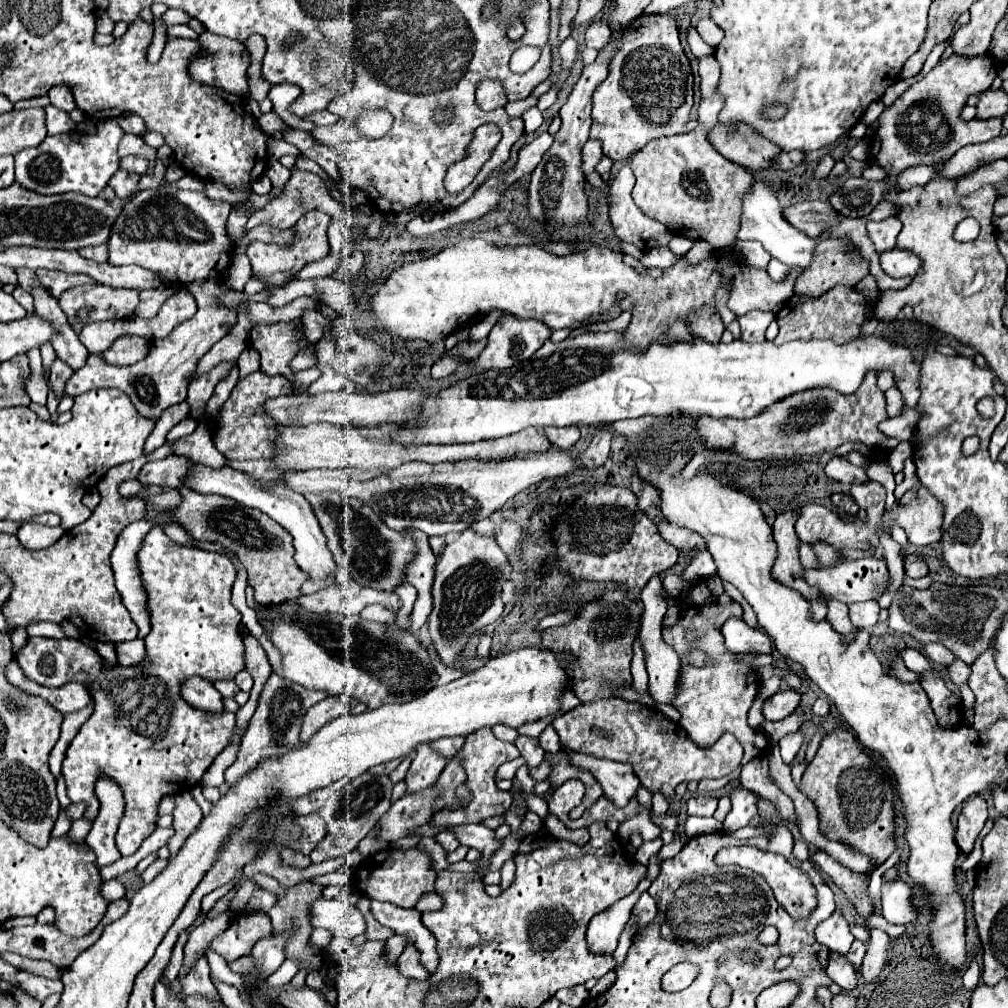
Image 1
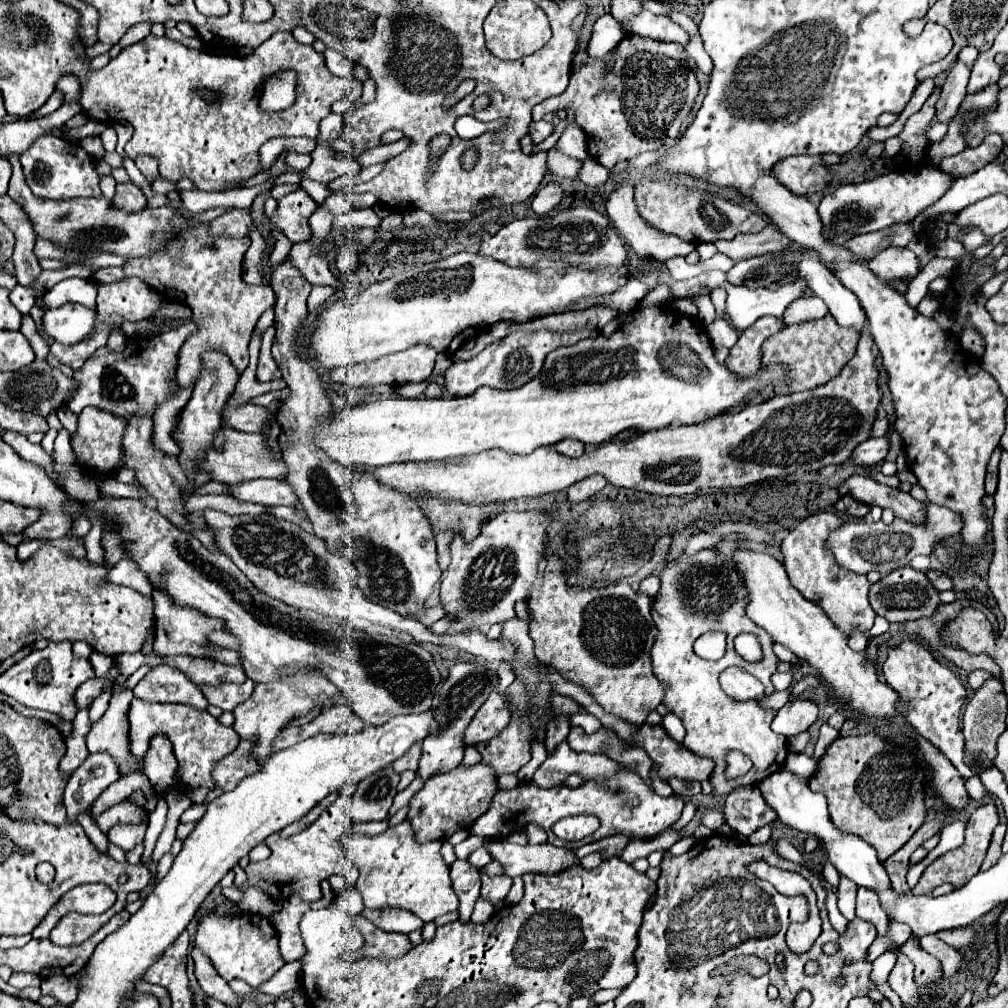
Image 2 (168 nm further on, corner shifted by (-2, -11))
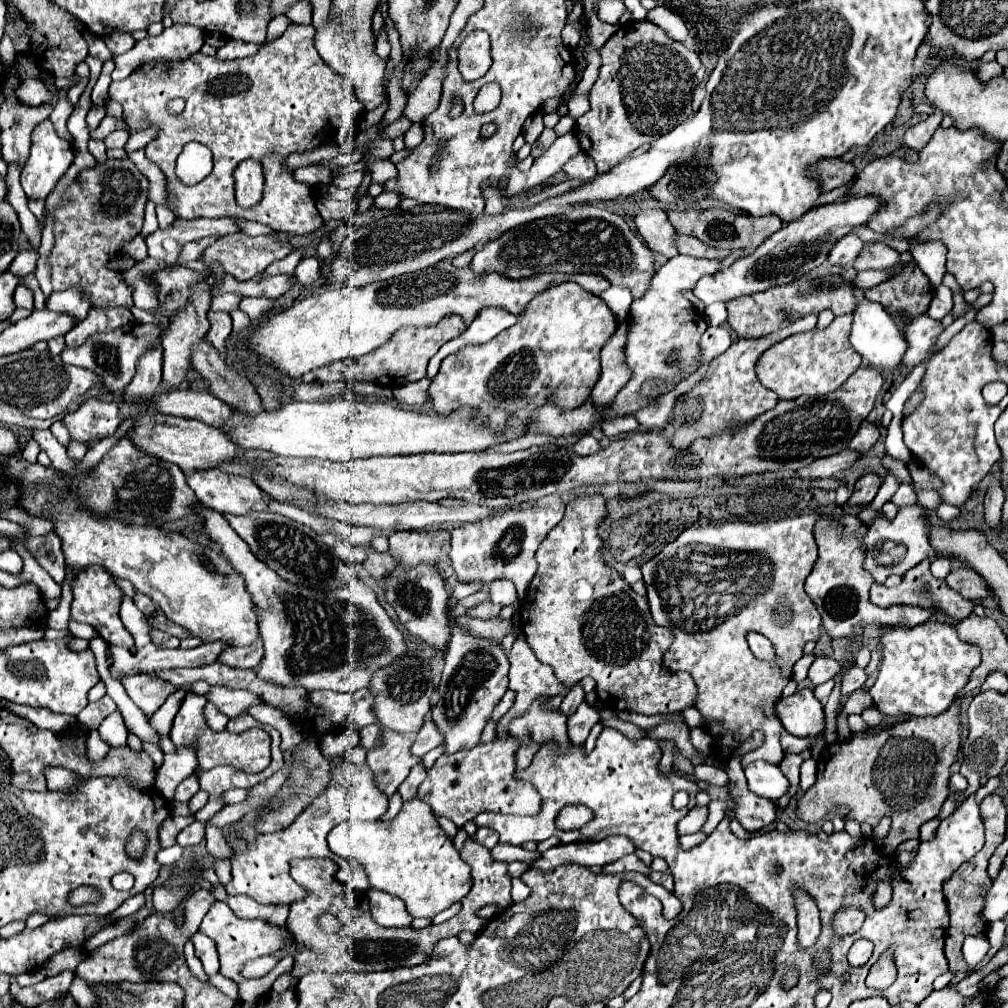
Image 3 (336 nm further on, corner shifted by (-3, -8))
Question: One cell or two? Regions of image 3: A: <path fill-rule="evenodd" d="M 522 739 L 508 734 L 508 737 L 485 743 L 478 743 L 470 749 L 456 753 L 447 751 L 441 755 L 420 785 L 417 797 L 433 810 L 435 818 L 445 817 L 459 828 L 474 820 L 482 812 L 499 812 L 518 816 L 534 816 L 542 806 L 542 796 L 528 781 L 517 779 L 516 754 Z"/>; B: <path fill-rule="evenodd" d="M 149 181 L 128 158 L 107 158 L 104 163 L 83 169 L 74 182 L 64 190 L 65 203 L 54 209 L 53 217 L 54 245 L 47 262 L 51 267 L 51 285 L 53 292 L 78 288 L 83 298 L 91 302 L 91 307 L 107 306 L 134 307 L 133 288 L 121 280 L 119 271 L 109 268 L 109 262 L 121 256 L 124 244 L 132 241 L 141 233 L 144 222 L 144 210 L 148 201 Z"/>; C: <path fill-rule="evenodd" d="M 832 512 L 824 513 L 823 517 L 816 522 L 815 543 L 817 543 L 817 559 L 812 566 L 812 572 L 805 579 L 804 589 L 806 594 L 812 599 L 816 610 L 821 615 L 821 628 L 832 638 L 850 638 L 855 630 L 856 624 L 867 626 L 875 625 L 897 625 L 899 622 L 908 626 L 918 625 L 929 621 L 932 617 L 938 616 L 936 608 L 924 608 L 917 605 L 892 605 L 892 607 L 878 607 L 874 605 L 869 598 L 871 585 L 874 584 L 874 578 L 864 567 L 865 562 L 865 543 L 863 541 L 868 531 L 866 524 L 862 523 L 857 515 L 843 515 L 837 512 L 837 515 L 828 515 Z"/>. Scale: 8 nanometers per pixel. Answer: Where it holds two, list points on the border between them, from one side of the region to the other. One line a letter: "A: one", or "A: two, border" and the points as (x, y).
A: one
B: one
C: one

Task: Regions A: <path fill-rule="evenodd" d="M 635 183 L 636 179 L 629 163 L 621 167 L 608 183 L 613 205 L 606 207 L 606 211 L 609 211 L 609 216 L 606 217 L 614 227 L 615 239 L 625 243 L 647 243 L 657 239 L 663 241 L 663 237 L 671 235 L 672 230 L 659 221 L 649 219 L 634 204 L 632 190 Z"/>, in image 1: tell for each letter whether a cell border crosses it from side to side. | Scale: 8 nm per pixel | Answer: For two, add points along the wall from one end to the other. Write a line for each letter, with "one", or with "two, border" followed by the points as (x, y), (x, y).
A: one

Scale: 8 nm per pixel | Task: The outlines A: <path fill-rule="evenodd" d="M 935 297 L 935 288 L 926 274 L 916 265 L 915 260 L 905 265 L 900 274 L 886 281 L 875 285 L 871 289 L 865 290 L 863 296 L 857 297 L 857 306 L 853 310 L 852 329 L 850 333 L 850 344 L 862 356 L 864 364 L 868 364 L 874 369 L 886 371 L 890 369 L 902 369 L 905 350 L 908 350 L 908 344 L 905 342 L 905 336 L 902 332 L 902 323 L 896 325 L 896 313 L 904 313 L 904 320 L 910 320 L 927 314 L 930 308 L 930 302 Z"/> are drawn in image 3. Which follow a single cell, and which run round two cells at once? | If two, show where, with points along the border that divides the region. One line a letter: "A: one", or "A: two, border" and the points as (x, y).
A: two, border (863, 295), (865, 298), (879, 303), (886, 311), (894, 315)

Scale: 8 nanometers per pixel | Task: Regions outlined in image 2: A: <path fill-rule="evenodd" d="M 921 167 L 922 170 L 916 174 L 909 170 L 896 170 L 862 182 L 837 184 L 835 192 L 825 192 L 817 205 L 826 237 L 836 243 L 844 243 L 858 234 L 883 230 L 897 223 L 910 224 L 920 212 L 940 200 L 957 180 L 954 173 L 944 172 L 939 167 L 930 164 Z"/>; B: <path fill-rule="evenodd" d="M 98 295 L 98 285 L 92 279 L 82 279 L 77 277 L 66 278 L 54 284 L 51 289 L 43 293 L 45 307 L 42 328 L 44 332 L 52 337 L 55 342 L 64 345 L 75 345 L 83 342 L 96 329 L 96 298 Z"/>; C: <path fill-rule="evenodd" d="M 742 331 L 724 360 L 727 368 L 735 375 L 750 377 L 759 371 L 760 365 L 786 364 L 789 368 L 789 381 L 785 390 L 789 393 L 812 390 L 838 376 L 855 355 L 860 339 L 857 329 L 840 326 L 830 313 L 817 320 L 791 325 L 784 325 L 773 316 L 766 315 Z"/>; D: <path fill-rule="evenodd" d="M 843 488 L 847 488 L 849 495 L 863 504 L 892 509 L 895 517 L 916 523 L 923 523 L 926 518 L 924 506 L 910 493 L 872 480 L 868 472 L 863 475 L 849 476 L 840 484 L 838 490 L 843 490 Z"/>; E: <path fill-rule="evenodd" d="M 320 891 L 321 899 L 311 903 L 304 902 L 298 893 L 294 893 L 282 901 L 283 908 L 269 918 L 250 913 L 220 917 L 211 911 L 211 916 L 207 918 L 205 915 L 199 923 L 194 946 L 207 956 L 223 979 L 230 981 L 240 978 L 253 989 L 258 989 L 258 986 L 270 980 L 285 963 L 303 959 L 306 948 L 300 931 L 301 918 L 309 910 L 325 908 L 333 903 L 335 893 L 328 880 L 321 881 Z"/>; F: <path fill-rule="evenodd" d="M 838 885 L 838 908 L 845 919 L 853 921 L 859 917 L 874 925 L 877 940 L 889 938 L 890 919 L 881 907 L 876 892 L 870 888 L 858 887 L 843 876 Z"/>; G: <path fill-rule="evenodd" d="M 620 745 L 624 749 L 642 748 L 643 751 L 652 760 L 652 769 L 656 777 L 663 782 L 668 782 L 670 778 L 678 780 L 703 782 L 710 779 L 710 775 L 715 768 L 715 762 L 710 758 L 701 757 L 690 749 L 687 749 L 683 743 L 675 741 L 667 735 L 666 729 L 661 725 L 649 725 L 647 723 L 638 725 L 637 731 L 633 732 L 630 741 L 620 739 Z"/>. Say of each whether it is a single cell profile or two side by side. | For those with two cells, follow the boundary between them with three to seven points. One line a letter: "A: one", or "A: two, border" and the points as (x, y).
A: one
B: two, border (48, 309), (67, 302), (77, 302), (95, 309)
C: two, border (783, 324), (761, 345), (762, 364)
D: one
E: two, border (269, 918), (269, 923), (275, 929), (278, 938), (279, 955), (286, 962)
F: two, border (857, 886), (855, 892), (856, 916)
G: one

